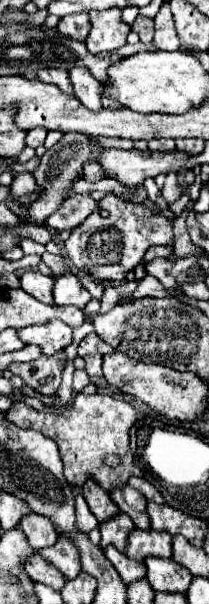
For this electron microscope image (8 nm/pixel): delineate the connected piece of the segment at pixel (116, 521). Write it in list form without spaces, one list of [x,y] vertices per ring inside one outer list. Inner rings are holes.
[[[117,514],[115,518],[99,524],[101,528],[101,542],[99,546],[101,548],[107,548],[107,546],[115,546],[117,550],[125,550],[127,546],[127,538],[129,538],[129,532],[135,528],[131,518],[127,518],[127,514]]]

